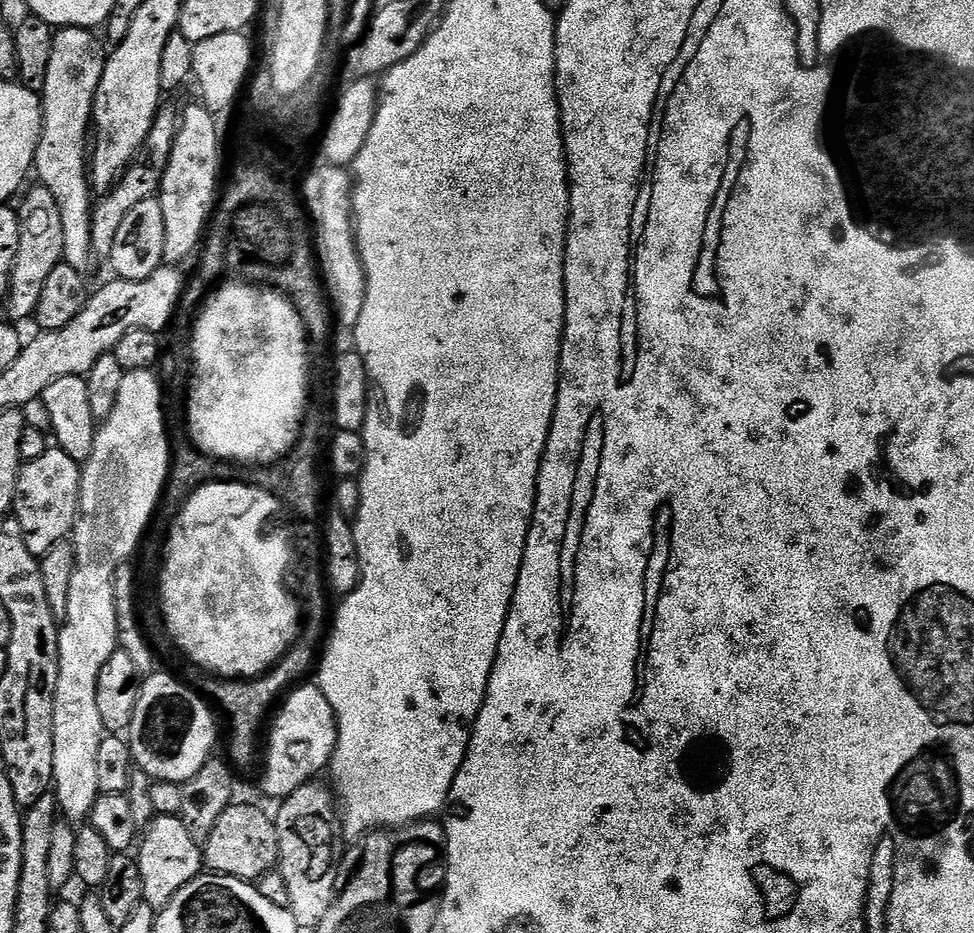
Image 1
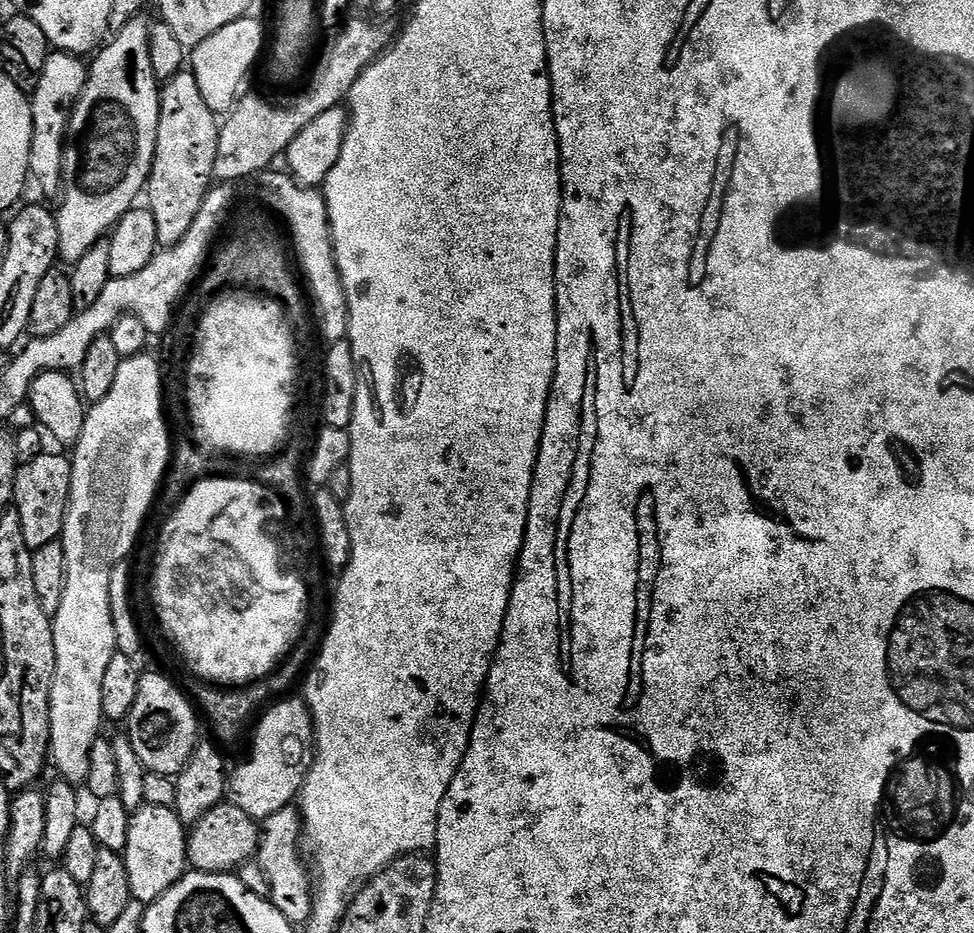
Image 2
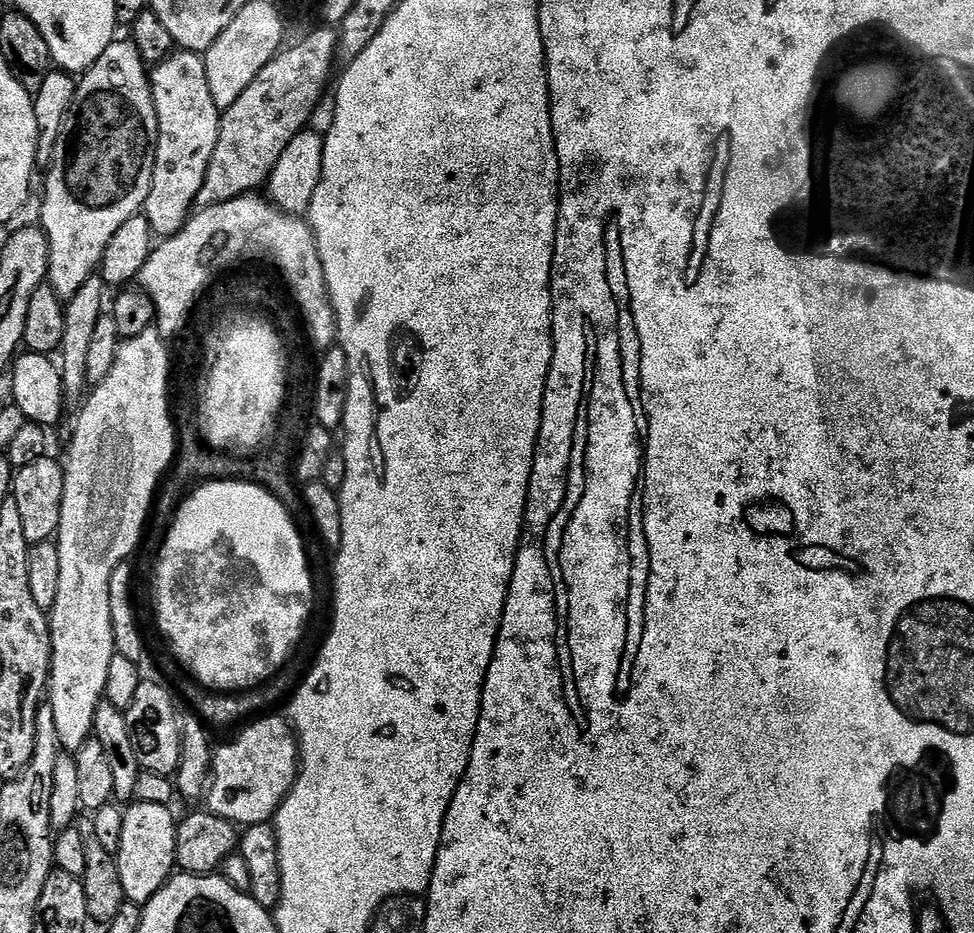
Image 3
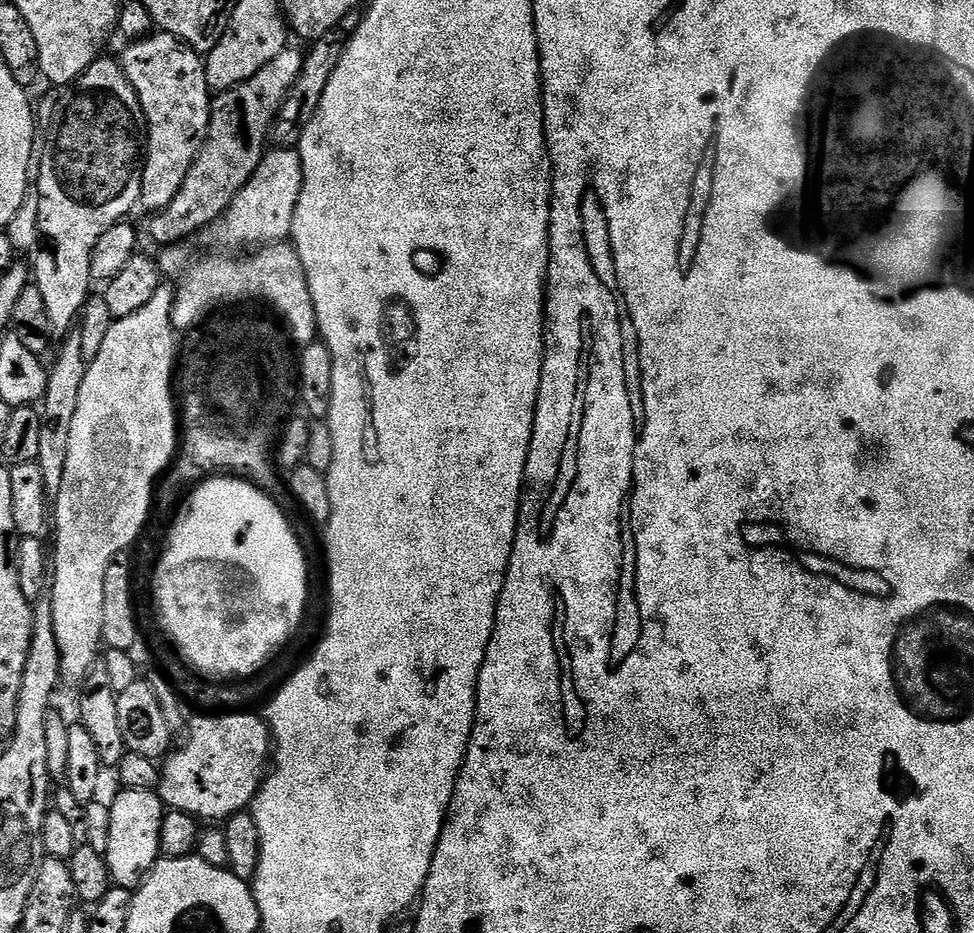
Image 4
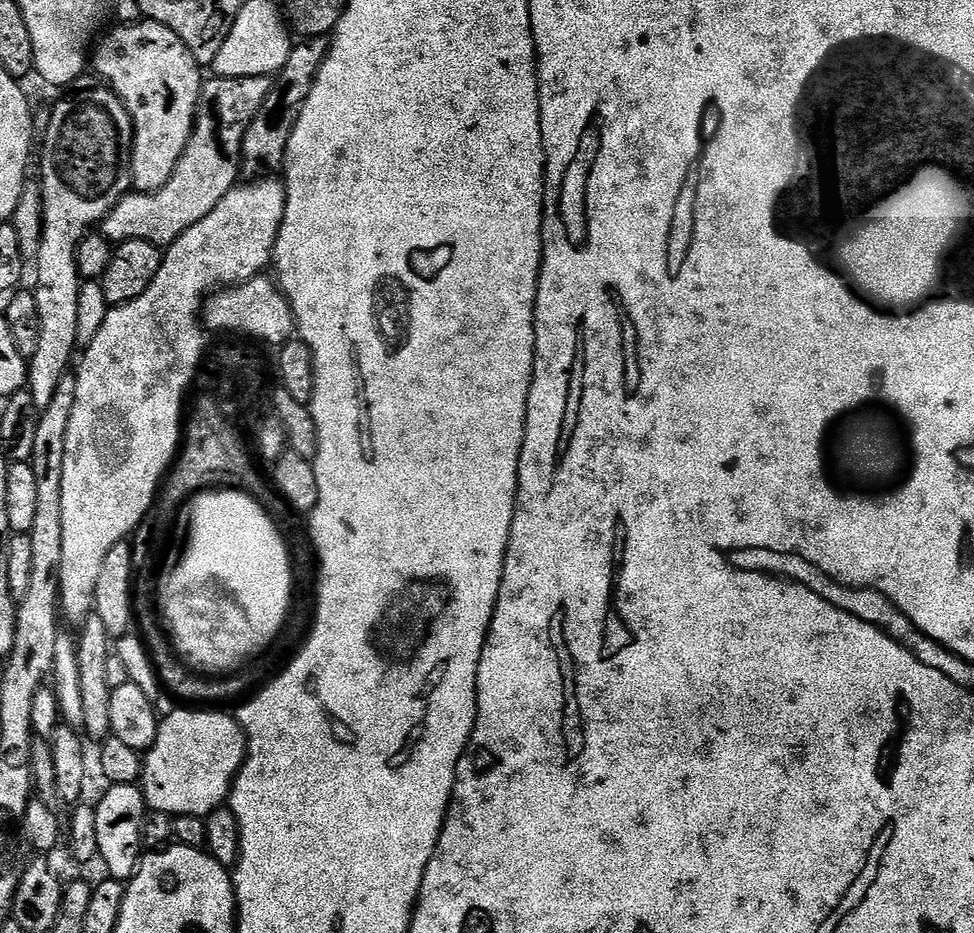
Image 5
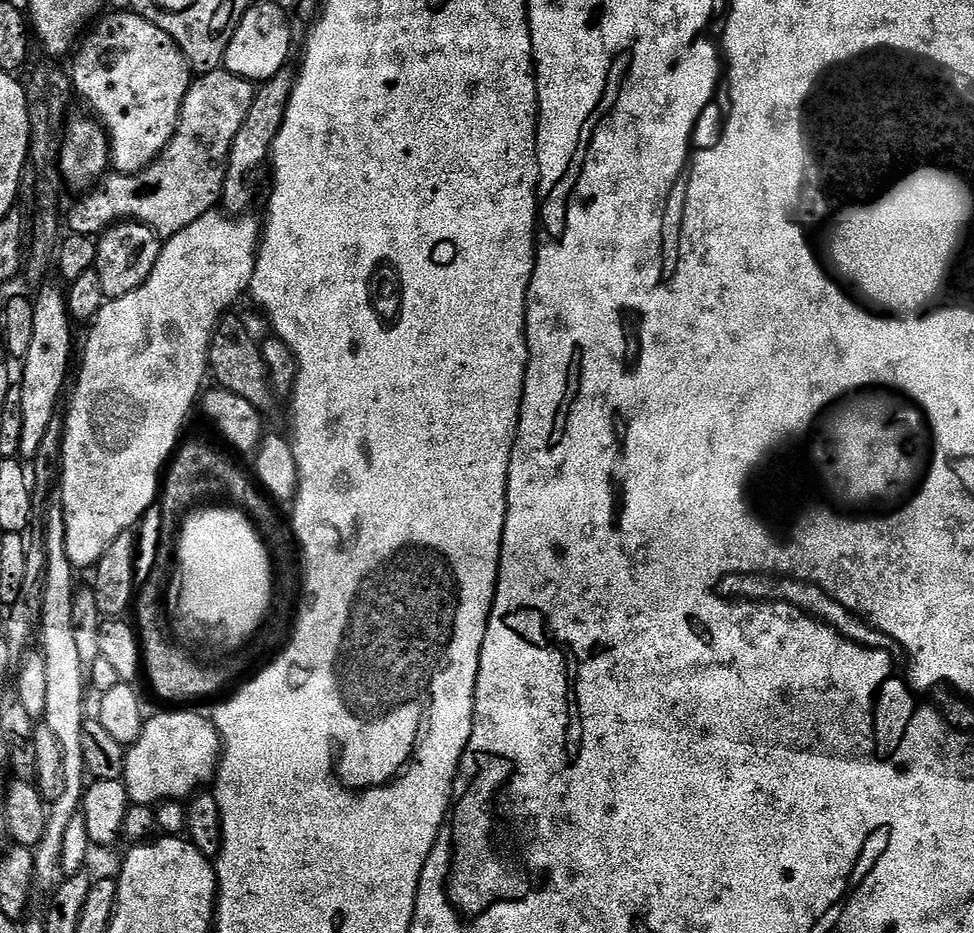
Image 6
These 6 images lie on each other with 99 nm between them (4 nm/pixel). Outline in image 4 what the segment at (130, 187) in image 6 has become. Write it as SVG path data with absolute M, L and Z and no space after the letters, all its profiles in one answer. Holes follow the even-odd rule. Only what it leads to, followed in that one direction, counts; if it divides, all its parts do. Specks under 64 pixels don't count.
M287 46L281 50L276 58L266 63L249 80L243 81L230 89L221 91L212 101L212 117L208 127L208 136L204 139L202 150L190 166L190 174L186 174L186 182L182 182L182 190L178 190L178 198L170 202L168 208L149 215L148 236L159 246L180 246L191 238L195 232L203 230L207 224L215 225L223 216L224 211L232 205L232 199L246 186L246 182L258 170L261 160L266 155L266 147L270 140L270 133L284 106L284 100L288 97L296 79L300 77L300 71L304 68L305 53L299 52L293 46Z

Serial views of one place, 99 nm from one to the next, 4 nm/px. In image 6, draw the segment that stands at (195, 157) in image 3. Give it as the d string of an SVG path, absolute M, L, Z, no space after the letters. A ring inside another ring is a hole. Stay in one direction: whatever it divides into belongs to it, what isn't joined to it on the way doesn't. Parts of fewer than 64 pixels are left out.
M131 10L109 11L107 15L96 29L93 27L83 37L82 43L75 49L76 61L70 69L71 87L77 97L80 95L96 111L93 112L95 119L103 124L107 132L112 150L111 167L120 174L135 174L150 167L174 138L182 102L192 85L194 73L182 50L168 37L166 30L158 30L158 26Z

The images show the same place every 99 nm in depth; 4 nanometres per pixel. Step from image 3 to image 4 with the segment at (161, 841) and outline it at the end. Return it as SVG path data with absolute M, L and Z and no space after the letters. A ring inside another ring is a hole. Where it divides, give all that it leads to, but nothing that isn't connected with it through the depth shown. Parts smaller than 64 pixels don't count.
M124 788L116 796L116 801L111 801L108 813L110 814L110 846L106 846L104 859L107 861L108 874L111 883L117 888L135 890L144 883L149 872L156 867L161 859L160 855L160 831L164 821L166 805L155 791L130 790Z

